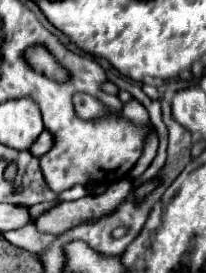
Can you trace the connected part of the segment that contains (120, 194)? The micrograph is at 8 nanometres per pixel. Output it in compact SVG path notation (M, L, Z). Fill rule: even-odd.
M122 178L120 182L110 184L104 194L88 194L86 198L74 202L62 202L56 208L48 210L36 220L36 228L46 234L64 234L70 228L76 228L84 222L94 222L112 214L130 194L132 180Z

